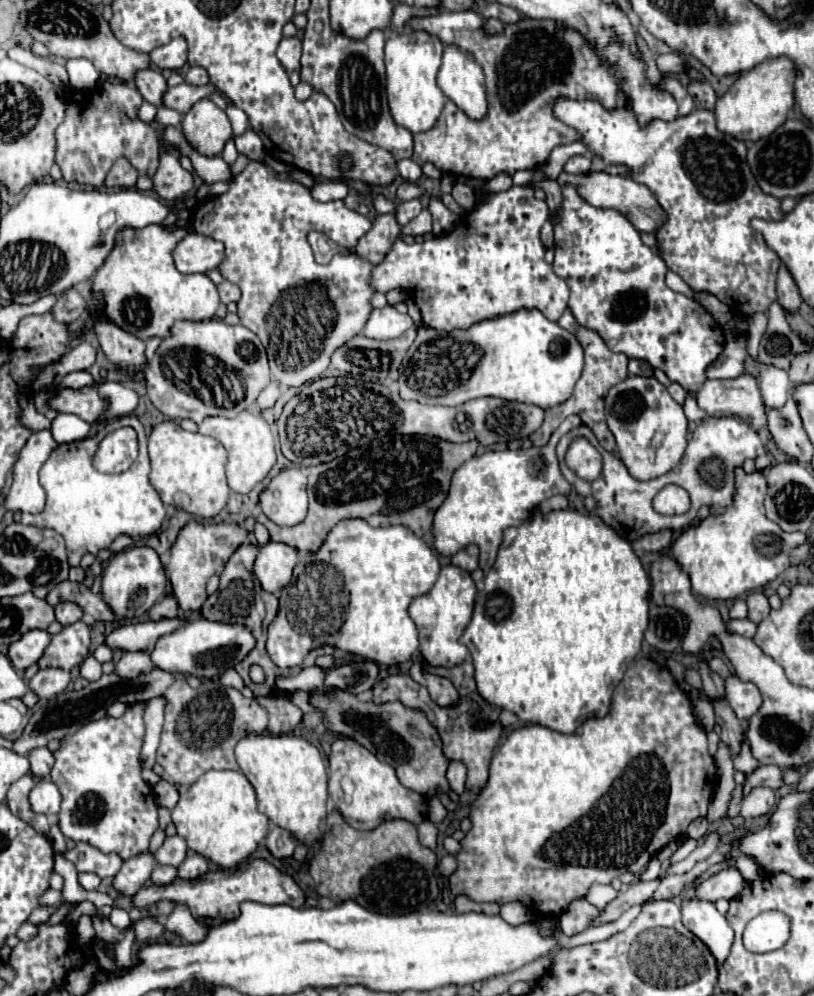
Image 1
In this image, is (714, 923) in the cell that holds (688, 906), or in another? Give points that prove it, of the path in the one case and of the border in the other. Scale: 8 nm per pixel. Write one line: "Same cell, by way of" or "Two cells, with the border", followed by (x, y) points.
Same cell, by way of (699, 921)

